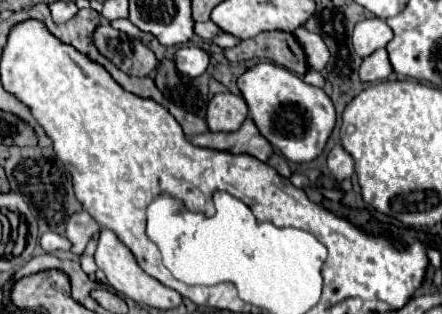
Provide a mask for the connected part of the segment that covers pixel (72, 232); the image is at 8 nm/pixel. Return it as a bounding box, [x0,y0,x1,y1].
[65,212,101,254]

